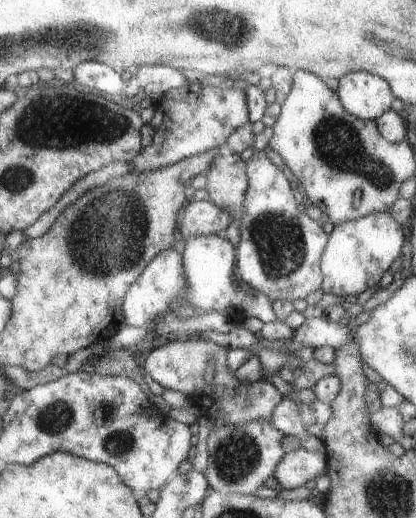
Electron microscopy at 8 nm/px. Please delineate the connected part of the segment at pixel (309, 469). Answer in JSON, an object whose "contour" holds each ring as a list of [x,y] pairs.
{"contour":[[[303,447],[283,454],[273,468],[272,482],[277,490],[291,490],[303,486],[325,468],[324,450],[313,452]]]}

